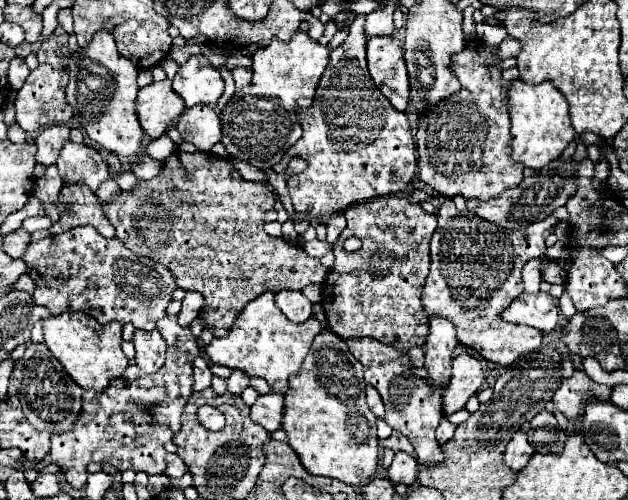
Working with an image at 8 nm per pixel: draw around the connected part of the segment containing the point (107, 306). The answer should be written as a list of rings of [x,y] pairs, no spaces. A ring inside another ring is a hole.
[[[92,225],[36,241],[28,245],[22,259],[28,265],[28,275],[36,283],[34,301],[38,305],[46,305],[52,315],[84,311],[102,325],[118,321],[152,331],[156,321],[166,315],[172,293],[178,289],[172,273],[164,265],[136,255],[116,237],[100,237]]]

